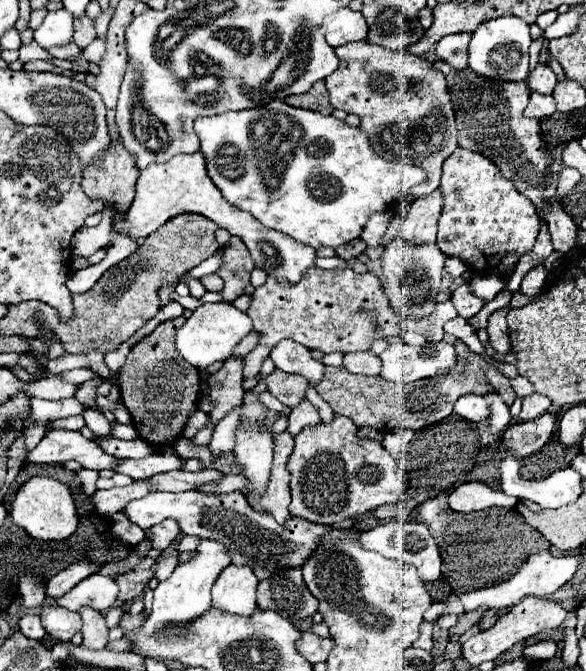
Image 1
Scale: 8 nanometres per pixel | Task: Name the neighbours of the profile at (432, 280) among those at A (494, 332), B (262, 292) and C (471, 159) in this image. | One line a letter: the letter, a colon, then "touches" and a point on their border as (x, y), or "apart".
A: apart
B: touches (393, 310)
C: touches (440, 249)

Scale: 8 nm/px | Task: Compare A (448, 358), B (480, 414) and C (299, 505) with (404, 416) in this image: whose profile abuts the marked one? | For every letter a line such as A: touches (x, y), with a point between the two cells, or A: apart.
A: touches (426, 377)
B: touches (464, 395)
C: touches (348, 418)

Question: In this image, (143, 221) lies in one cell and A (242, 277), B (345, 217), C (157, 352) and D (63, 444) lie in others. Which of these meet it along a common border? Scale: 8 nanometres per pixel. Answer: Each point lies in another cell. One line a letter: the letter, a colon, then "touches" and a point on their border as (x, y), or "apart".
A: touches (246, 248)
B: touches (249, 212)
C: apart
D: apart

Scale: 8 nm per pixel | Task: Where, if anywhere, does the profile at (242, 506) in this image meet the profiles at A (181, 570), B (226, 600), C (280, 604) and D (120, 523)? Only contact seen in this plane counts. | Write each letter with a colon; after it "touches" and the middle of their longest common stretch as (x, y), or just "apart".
A: touches (222, 544)
B: touches (249, 567)
C: touches (280, 571)
D: touches (132, 521)

